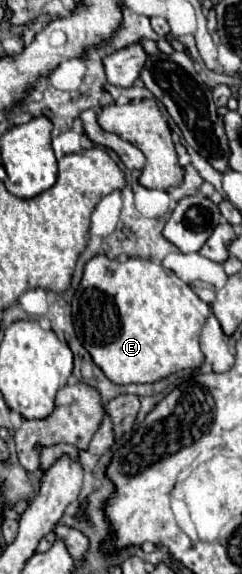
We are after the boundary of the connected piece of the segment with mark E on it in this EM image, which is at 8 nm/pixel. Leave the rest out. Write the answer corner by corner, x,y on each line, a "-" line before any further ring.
103,254
93,256
87,264
85,264
85,272
81,278
81,284
73,296
71,302
73,308
73,324
75,324
75,334
79,338
79,342
85,346
85,350
91,354
93,362
105,372
105,376
109,376
109,380
113,380
115,384
133,384
133,382
157,382
161,378
167,378
173,372
185,370
185,368
199,368
203,362
203,352
199,348
199,334
201,334
201,326
205,322
205,318
211,314
209,304
205,304
189,284
185,284
181,278
177,278
171,270
167,270
163,264
153,262
153,260
143,260
143,258
127,258
125,262
121,260
111,260

